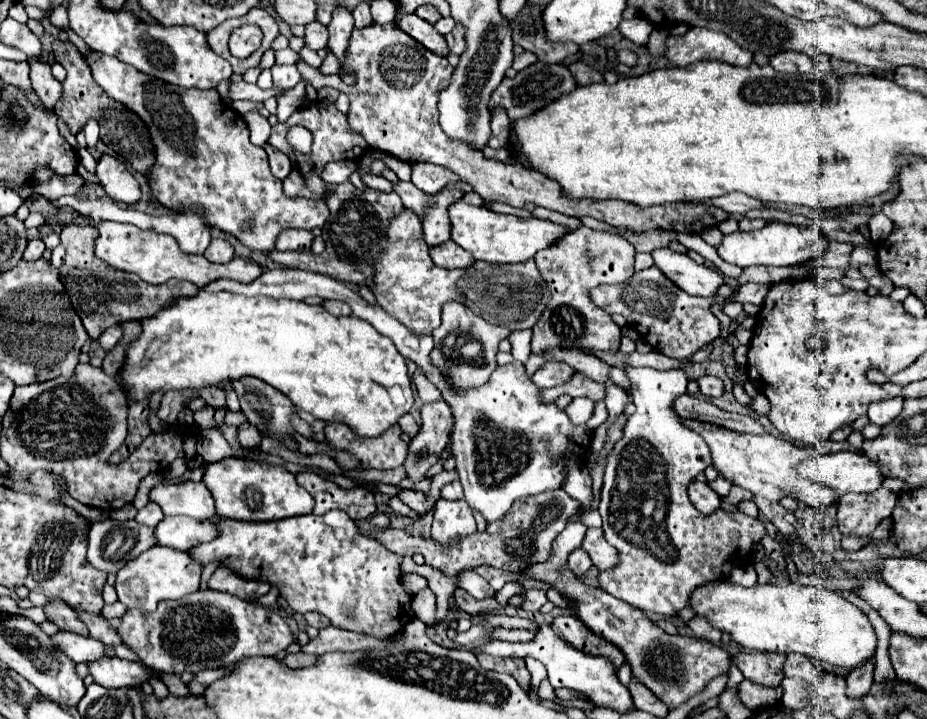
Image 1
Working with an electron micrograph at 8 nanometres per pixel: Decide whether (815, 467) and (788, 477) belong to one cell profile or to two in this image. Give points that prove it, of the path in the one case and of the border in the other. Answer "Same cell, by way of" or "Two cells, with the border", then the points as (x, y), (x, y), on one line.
Two cells, with the border (829, 453), (810, 458), (802, 462), (797, 469), (800, 476), (818, 484), (828, 485), (832, 490), (837, 491), (840, 496)

